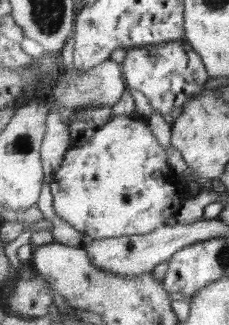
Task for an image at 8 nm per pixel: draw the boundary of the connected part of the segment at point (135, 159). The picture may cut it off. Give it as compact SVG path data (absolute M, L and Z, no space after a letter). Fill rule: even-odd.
M114 116L111 121L97 130L91 141L71 147L61 168L57 170L50 189L55 214L93 239L143 235L174 223L181 205L188 198L183 183L175 181L174 172L167 163L165 147L159 143L149 124L129 116ZM97 187L103 189L103 197L99 199L91 197L93 189Z

